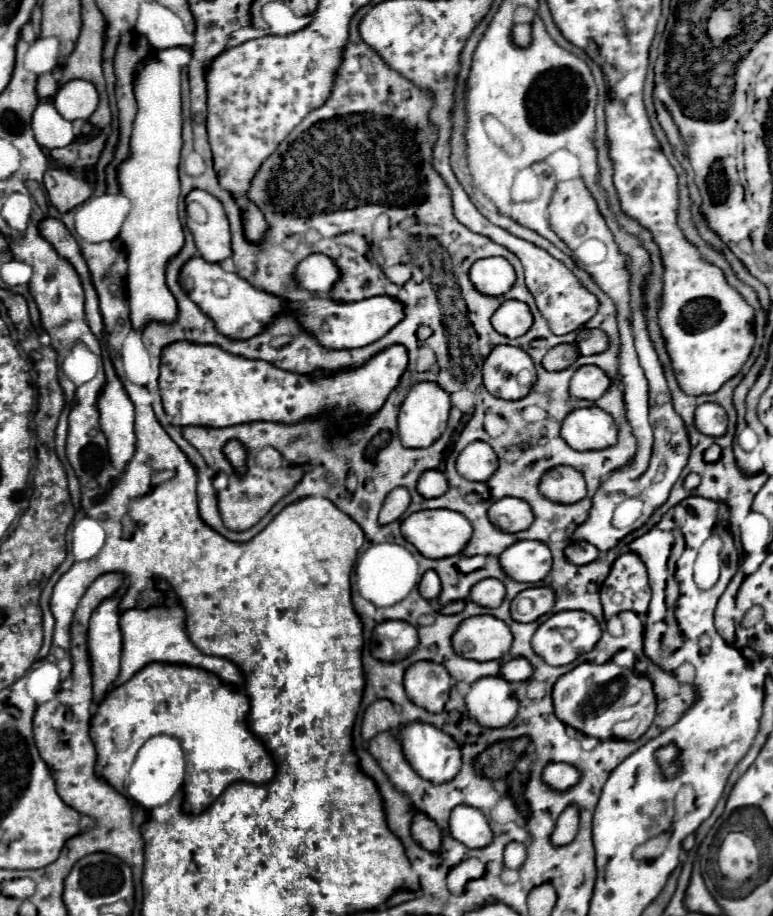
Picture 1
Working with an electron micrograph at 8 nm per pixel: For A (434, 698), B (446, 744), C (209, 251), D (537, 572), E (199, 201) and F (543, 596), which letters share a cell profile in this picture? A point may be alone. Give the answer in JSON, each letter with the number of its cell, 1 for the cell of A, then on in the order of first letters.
{"A":1,"B":2,"C":3,"D":4,"E":3,"F":5}

